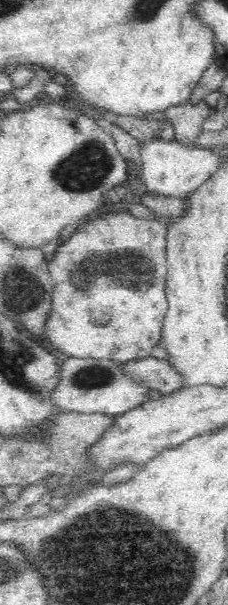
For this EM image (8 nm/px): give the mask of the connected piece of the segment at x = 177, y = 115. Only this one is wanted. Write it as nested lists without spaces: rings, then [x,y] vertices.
[[[199,102],[196,105],[172,106],[164,110],[167,120],[177,127],[175,141],[186,147],[196,147],[197,137],[204,120],[210,114],[210,109],[205,102]]]

